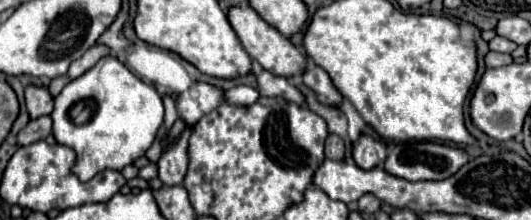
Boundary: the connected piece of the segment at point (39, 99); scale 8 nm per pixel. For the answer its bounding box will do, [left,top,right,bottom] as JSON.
[25,85,53,119]

